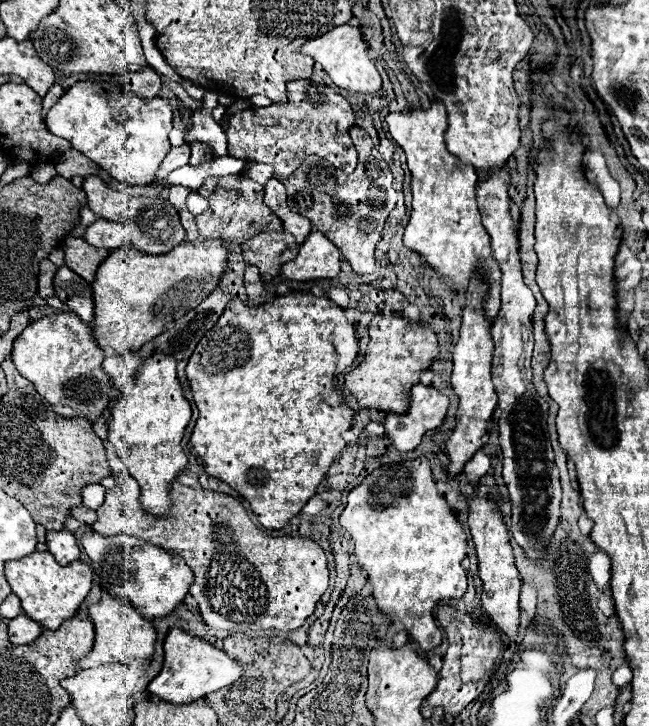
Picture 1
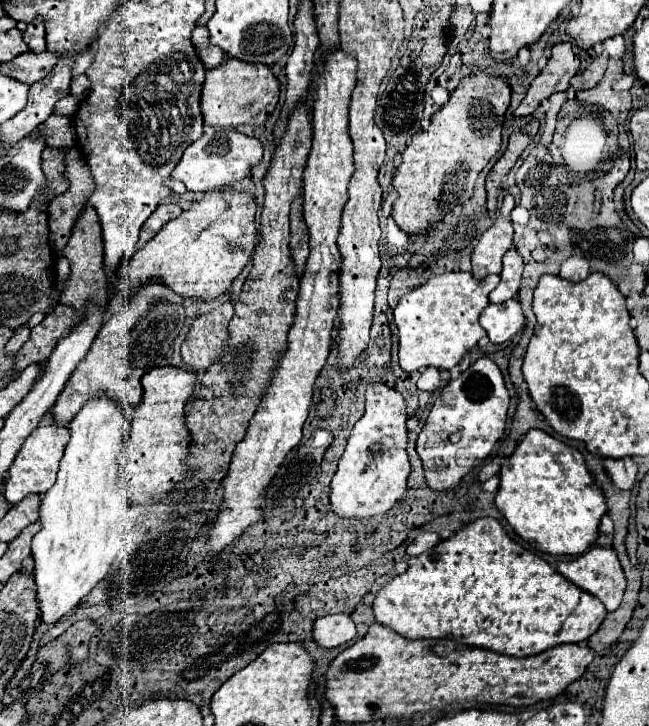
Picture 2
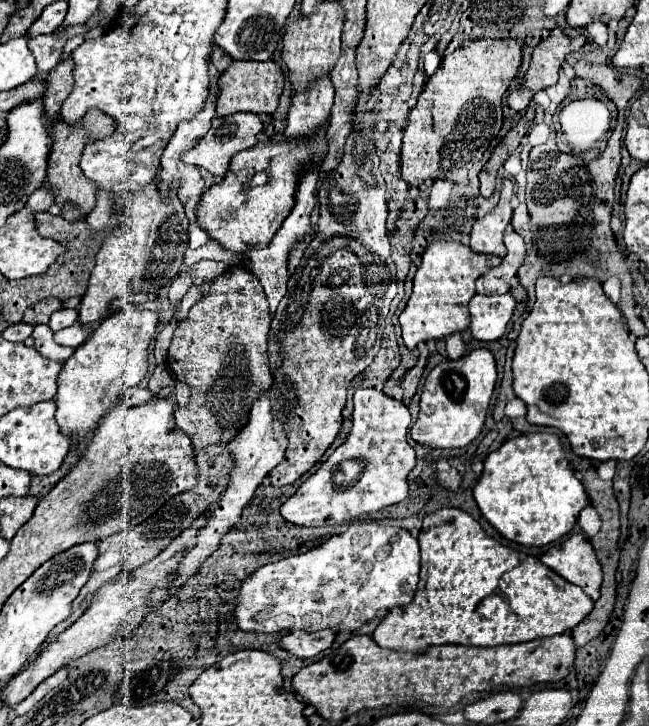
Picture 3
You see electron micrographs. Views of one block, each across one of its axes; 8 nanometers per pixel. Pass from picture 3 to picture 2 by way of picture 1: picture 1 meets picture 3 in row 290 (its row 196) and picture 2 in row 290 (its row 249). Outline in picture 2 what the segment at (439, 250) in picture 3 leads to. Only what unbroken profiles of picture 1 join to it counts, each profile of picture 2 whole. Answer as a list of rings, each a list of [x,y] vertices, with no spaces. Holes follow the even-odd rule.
[[[444,272],[406,292],[394,310],[400,336],[400,368],[406,372],[424,370],[428,366],[442,370],[454,368],[462,356],[486,336],[484,328],[478,324],[478,316],[488,304],[490,290],[494,290],[498,282],[500,276],[496,274],[476,280],[470,272]]]

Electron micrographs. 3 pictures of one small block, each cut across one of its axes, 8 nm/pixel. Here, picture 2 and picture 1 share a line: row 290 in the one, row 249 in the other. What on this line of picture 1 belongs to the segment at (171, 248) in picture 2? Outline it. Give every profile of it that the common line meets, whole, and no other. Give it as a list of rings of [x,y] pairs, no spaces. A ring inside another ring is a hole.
[[[206,240],[198,246],[184,242],[164,256],[142,254],[130,244],[124,244],[122,248],[114,250],[100,264],[96,272],[96,280],[92,282],[94,320],[88,326],[92,330],[96,344],[108,354],[126,354],[126,352],[142,350],[144,344],[148,344],[152,338],[164,332],[166,322],[178,320],[180,316],[190,312],[218,286],[218,280],[222,278],[222,272],[226,268],[226,256],[228,256],[228,250],[222,246],[222,240]]]

